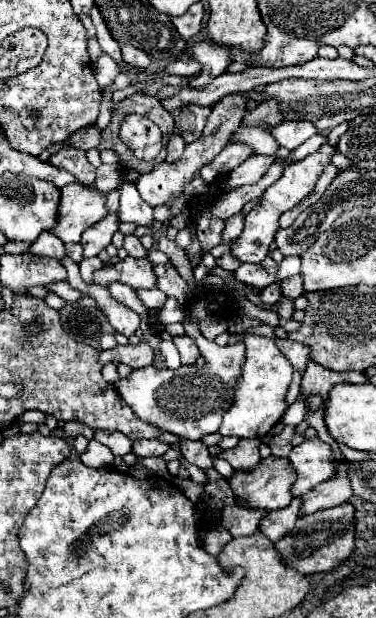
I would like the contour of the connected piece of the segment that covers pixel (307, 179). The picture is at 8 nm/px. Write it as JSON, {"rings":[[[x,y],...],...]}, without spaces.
{"rings":[[[325,141],[319,151],[311,153],[311,155],[305,157],[303,161],[291,163],[291,165],[285,169],[283,177],[281,177],[277,183],[273,183],[273,185],[263,193],[263,197],[261,197],[261,201],[259,201],[257,205],[255,205],[253,201],[243,205],[241,213],[245,215],[245,227],[243,227],[241,235],[239,235],[239,237],[233,241],[233,245],[231,245],[231,255],[233,255],[237,261],[259,265],[259,263],[267,257],[269,245],[271,245],[271,241],[273,241],[273,237],[275,237],[275,233],[277,233],[277,229],[279,229],[279,217],[281,217],[285,211],[293,209],[303,197],[307,197],[307,195],[313,191],[317,179],[321,177],[323,169],[331,163],[331,159],[333,159],[335,153],[337,153],[337,149],[335,149],[333,145],[329,145],[329,141]]]}

